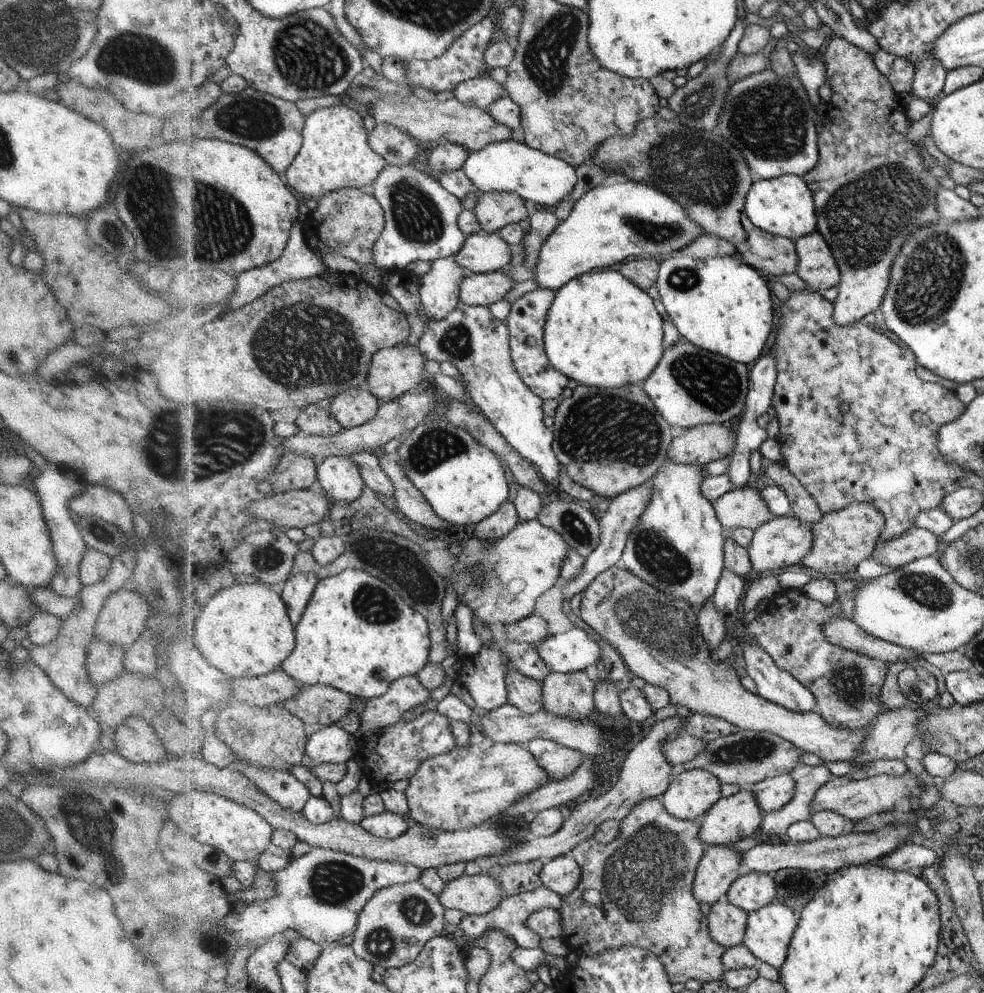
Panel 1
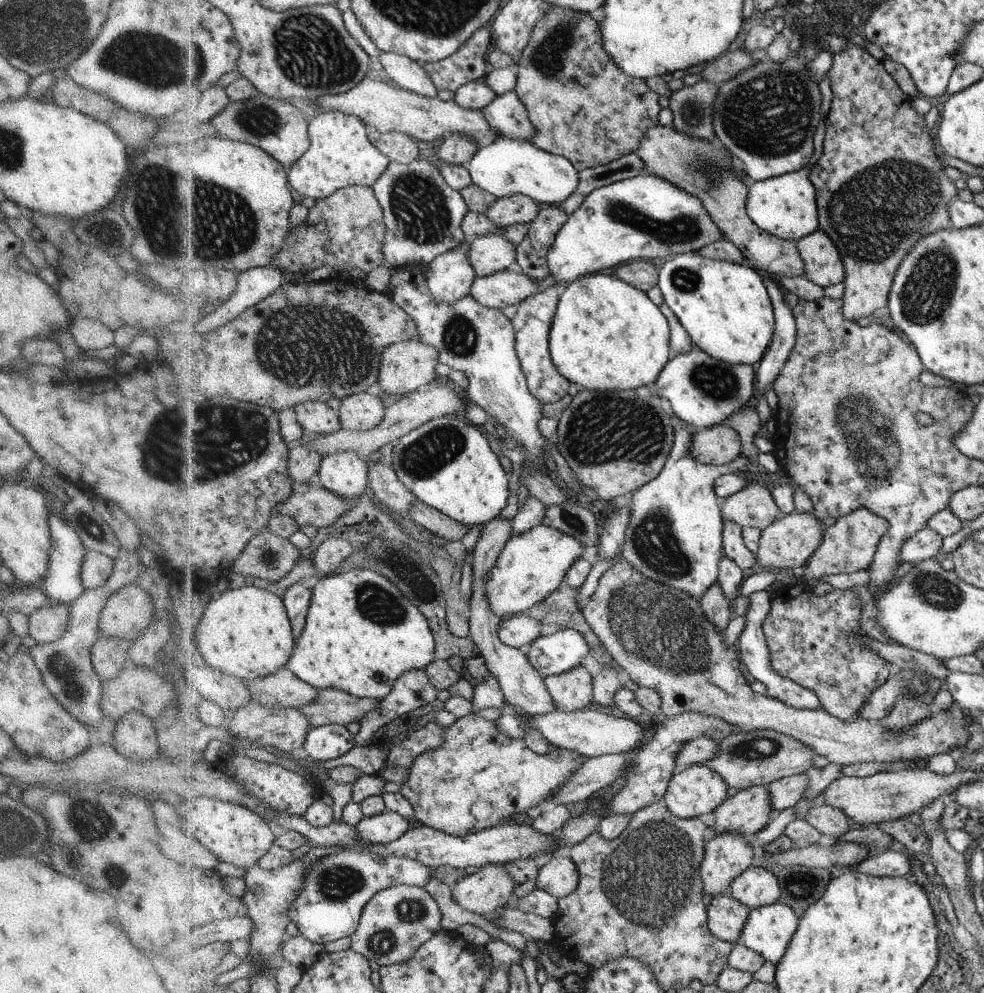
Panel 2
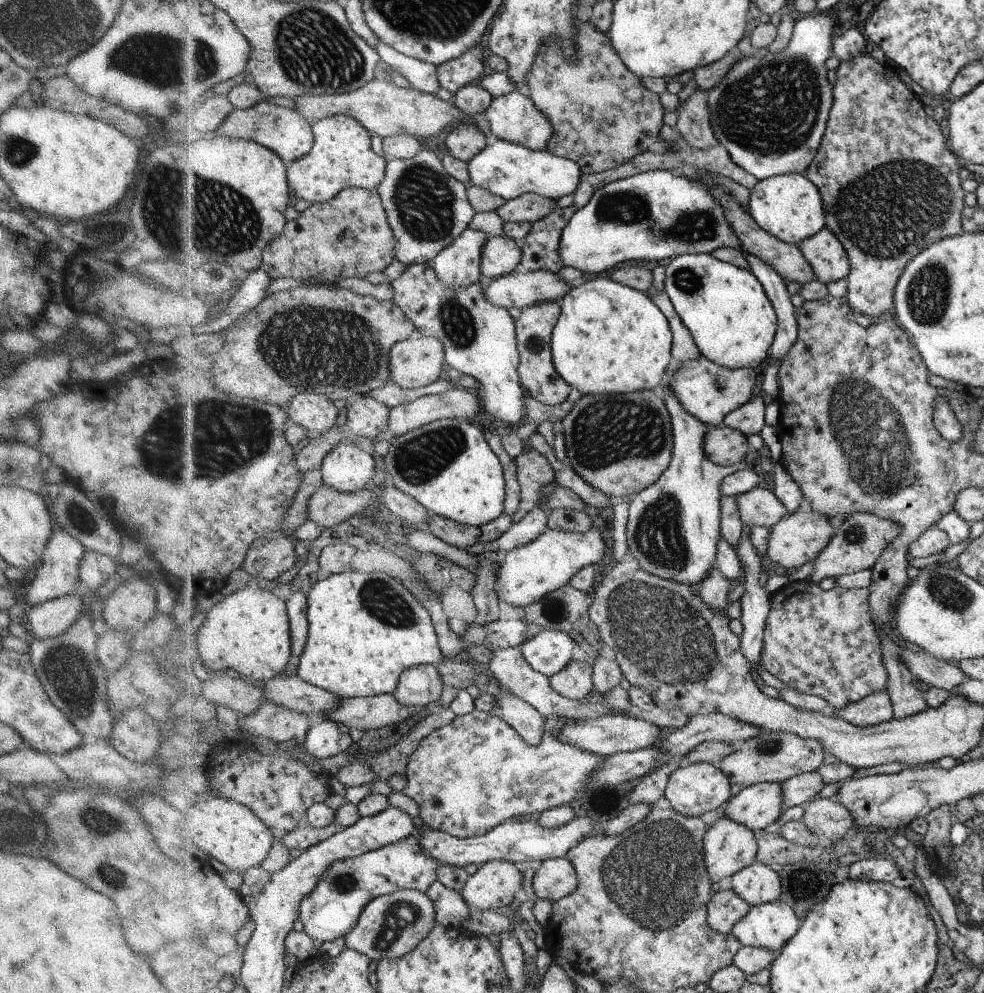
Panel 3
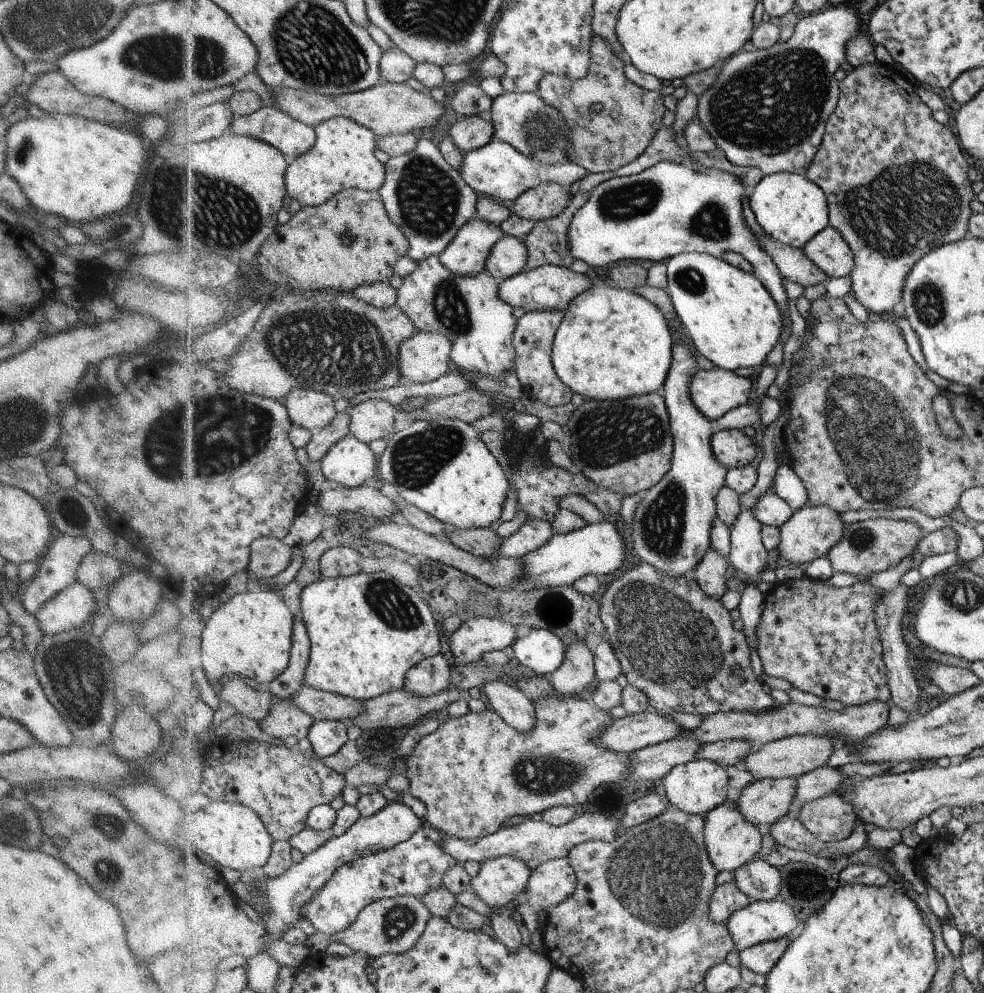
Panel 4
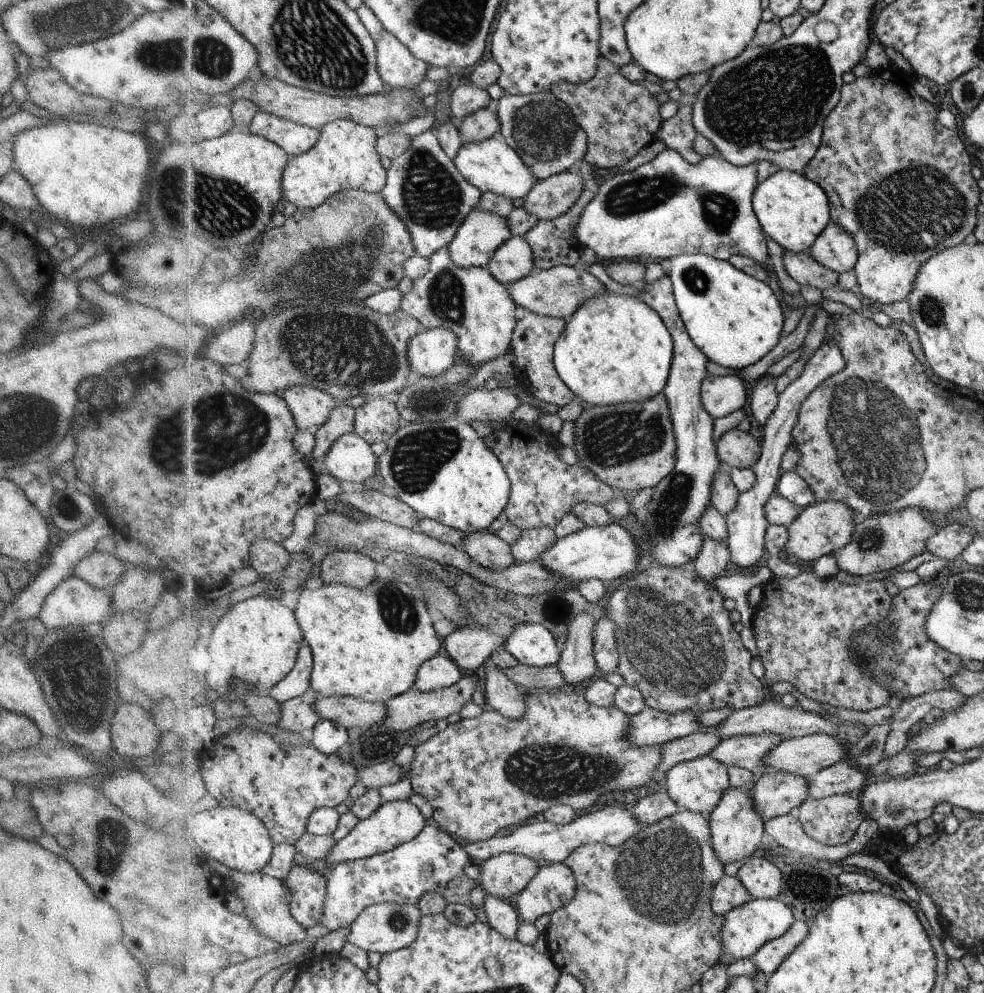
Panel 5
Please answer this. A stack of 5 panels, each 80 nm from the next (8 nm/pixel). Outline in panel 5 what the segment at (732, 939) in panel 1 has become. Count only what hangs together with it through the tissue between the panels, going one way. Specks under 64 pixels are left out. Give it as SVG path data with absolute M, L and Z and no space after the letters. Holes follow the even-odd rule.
M724 876L720 884L716 884L711 899L711 909L716 915L727 915L728 912L750 903L754 898L748 893L746 886L737 876Z

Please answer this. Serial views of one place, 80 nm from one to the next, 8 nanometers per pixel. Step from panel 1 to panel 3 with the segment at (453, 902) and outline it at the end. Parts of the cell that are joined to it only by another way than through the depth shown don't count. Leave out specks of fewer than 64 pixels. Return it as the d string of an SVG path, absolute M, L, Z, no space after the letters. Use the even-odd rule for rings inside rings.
M491 860L478 867L459 892L470 909L493 911L510 905L522 888L523 869L505 860Z

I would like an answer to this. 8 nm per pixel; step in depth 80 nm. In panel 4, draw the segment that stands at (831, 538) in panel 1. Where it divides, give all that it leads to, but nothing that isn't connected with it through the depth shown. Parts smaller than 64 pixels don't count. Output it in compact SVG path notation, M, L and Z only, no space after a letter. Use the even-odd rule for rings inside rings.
M876 518L847 523L843 538L826 557L830 559L834 573L868 575L895 567L906 556L914 555L924 534L918 523L906 520Z

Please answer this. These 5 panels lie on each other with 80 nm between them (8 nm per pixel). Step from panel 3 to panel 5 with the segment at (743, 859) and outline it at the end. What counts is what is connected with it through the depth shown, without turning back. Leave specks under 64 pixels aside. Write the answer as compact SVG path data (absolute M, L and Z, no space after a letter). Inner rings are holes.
M731 788L720 800L719 807L716 807L715 811L710 812L708 816L711 821L712 845L719 860L724 862L724 866L745 857L753 857L753 854L762 848L766 822L756 812L749 790Z

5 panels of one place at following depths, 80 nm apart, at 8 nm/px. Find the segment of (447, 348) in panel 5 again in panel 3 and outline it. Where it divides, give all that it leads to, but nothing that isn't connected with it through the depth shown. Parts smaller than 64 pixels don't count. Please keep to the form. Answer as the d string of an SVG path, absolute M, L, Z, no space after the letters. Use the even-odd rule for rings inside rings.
M415 335L411 339L395 344L391 352L393 381L402 388L422 388L444 376L446 349L439 338Z

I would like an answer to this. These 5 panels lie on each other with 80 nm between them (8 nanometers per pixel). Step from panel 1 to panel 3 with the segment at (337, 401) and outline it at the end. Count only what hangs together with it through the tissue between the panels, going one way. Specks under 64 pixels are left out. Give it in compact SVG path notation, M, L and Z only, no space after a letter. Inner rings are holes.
M360 397L348 408L348 430L356 436L376 439L391 423L392 407L371 397Z

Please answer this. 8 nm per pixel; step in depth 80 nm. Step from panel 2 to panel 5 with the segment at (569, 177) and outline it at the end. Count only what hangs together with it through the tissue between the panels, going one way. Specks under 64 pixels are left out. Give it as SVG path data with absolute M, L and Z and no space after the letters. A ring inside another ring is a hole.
M498 135L482 142L466 142L462 144L459 154L454 160L456 168L463 174L464 180L475 185L484 194L506 196L506 198L524 198L535 187L540 178L532 172L532 168Z

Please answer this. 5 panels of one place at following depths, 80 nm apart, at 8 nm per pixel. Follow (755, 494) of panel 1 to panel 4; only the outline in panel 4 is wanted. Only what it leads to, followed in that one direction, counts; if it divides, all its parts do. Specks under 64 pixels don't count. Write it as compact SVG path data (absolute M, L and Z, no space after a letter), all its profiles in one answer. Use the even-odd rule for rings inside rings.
M774 490L758 499L753 510L753 515L763 524L781 527L794 515L794 510Z

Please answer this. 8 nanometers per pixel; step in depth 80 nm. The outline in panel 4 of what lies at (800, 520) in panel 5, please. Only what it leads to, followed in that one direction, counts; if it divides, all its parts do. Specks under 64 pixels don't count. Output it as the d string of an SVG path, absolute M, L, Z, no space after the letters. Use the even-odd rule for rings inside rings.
M806 504L794 512L794 515L784 523L780 529L780 542L777 549L790 566L804 567L816 558L826 556L831 548L844 536L846 523L842 521L840 513L828 505Z

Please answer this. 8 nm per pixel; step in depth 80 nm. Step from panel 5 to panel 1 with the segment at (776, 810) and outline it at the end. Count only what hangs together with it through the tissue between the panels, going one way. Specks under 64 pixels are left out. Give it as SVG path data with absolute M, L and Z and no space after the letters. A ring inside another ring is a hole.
M742 788L738 793L724 797L704 815L703 828L699 832L701 841L710 845L728 845L756 834L762 828L764 812L760 808L756 795Z

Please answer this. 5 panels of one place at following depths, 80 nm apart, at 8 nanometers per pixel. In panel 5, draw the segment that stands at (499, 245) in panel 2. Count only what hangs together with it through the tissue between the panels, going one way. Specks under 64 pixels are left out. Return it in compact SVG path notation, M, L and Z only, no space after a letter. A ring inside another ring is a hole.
M512 237L492 256L487 269L502 285L524 279L535 267L535 256L525 237Z

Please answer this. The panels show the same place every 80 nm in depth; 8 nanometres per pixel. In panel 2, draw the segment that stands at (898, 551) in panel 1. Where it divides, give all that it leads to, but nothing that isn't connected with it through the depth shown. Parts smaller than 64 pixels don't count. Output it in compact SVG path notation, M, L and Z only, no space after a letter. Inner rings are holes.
M927 526L903 544L901 562L914 564L914 562L931 559L942 548L942 539L943 537L940 533Z

